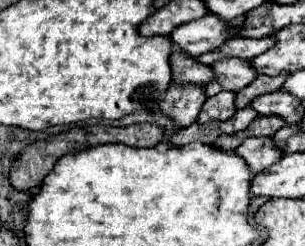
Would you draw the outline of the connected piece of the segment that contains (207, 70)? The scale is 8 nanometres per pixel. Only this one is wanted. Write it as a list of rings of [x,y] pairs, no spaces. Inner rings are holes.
[[[173,48],[169,62],[173,66],[175,84],[195,82],[195,84],[203,84],[205,86],[209,82],[209,78],[213,78],[211,66],[197,62],[197,58],[191,58],[181,48]]]

